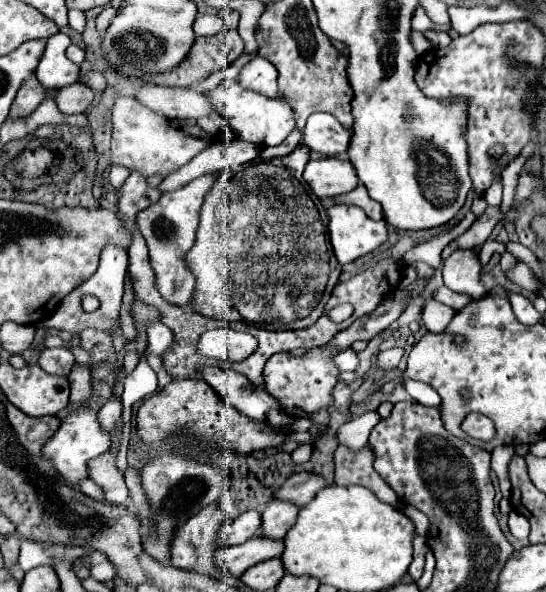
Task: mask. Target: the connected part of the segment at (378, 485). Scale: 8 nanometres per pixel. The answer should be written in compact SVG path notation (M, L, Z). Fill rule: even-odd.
M338 447L334 453L334 463L336 463L336 485L362 485L368 487L370 491L376 493L376 497L392 507L400 507L400 501L396 493L376 475L372 467L372 451L370 447L364 447L358 453L348 451L346 447Z

